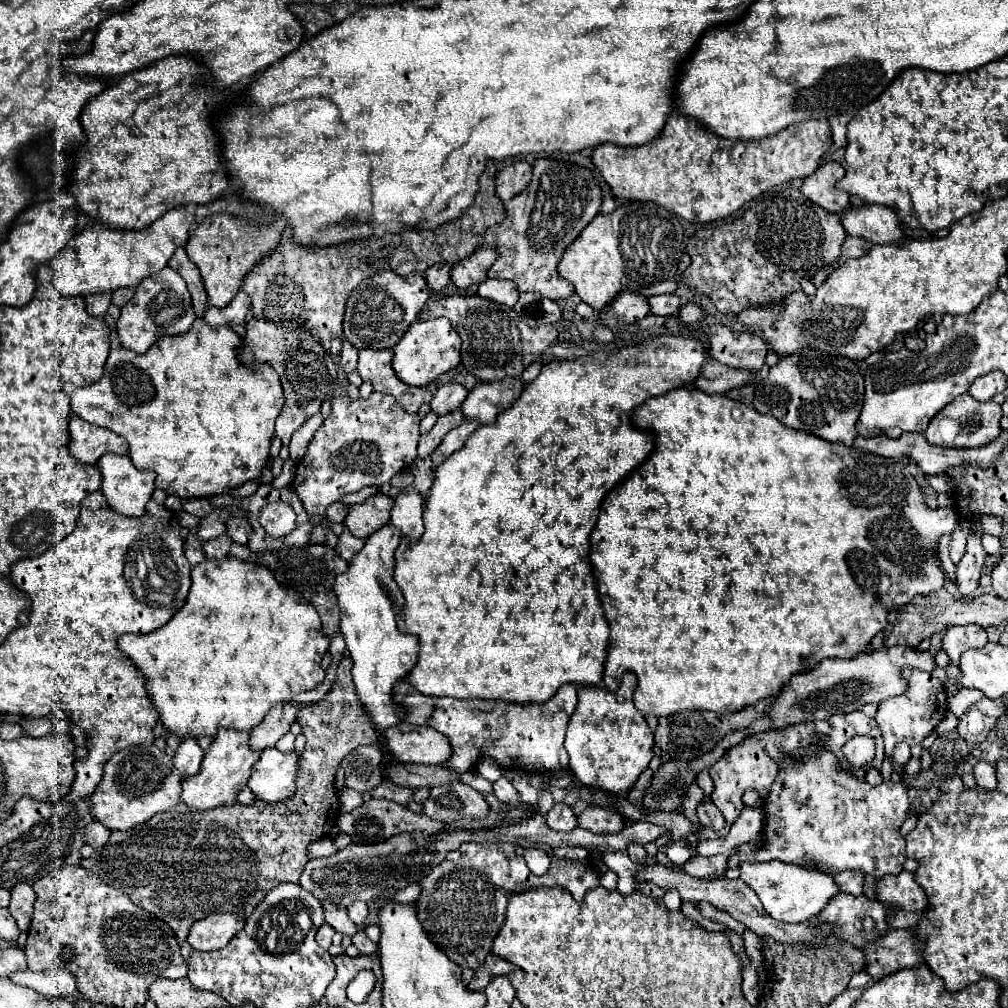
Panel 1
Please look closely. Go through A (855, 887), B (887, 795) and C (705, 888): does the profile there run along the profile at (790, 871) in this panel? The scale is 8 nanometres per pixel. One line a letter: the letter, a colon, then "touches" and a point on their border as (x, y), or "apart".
A: touches (835, 882)
B: touches (784, 862)
C: touches (766, 910)

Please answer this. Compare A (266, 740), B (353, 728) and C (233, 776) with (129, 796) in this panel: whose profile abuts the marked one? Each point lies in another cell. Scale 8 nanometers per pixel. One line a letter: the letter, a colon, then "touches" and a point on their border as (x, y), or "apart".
A: apart
B: touches (146, 820)
C: touches (181, 790)

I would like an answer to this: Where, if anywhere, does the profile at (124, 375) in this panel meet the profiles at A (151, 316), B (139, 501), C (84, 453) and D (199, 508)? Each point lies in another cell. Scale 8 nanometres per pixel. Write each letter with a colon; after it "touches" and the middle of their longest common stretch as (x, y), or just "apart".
A: touches (156, 340)
B: touches (143, 469)
C: touches (105, 428)
D: touches (196, 497)

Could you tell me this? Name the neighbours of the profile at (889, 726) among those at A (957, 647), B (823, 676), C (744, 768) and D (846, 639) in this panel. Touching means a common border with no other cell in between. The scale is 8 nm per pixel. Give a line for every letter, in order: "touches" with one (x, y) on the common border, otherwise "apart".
A: apart
B: touches (907, 681)
C: touches (881, 736)
D: apart

